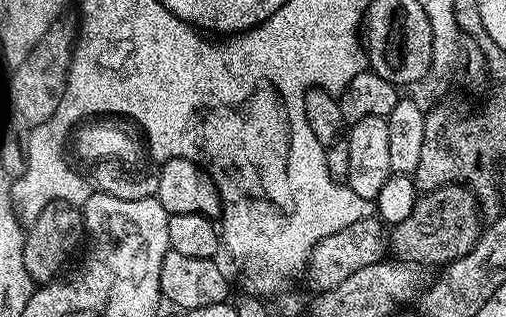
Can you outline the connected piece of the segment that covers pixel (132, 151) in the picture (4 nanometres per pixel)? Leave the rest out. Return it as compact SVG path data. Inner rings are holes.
M91 119L80 124L73 133L74 156L76 153L80 163L87 168L86 176L95 180L94 188L98 192L117 195L117 199L145 199L156 196L159 192L160 166L153 160L140 134L130 133L125 126L118 125L115 121L118 120Z

